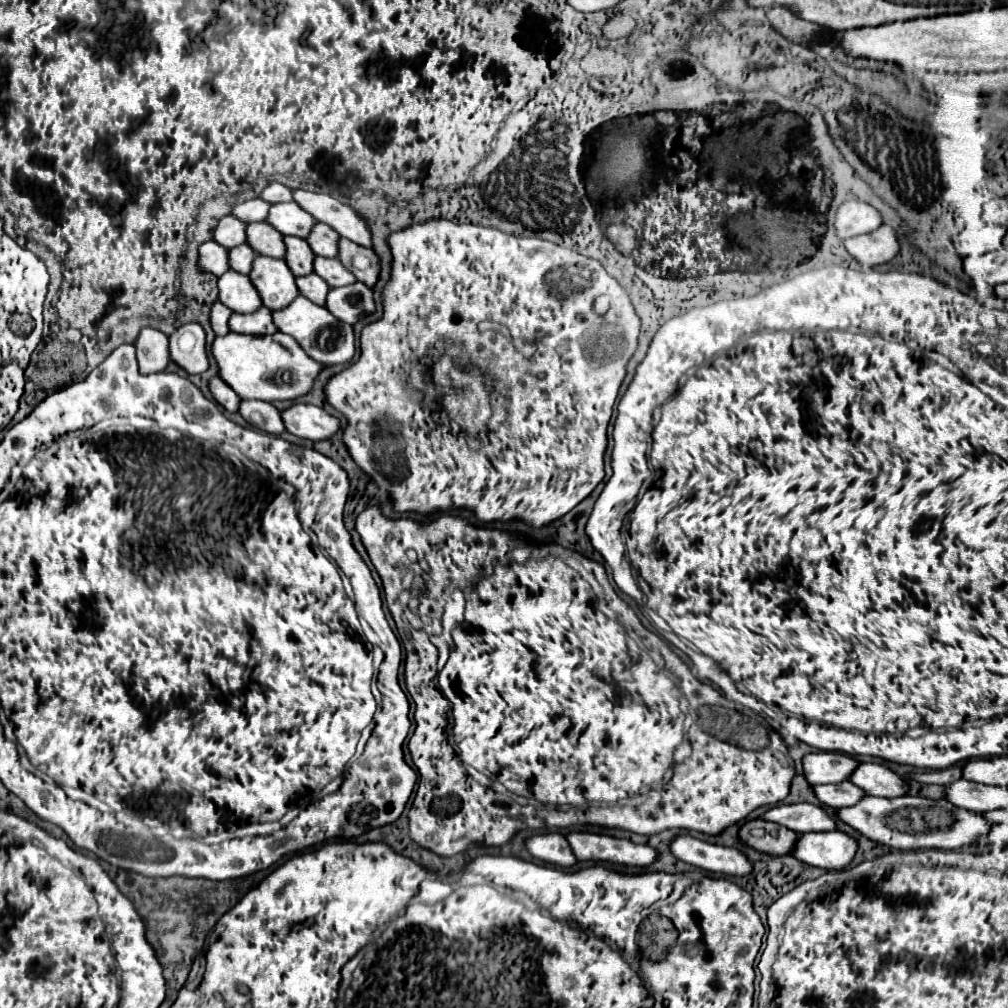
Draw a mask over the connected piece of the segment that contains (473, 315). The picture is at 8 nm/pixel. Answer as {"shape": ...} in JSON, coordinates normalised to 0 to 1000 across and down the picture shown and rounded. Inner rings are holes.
{"shape":[[[426,217],[426,219],[420,219],[420,221],[410,221],[410,223],[408,223],[408,225],[404,225],[404,227],[398,227],[398,229],[392,229],[392,231],[388,231],[388,233],[386,233],[386,235],[384,235],[384,243],[386,243],[386,249],[388,249],[388,255],[390,255],[390,259],[388,259],[388,271],[386,271],[386,279],[384,279],[384,283],[382,283],[382,287],[380,287],[380,293],[378,293],[378,303],[380,303],[380,313],[379,313],[379,315],[378,315],[378,316],[377,316],[377,317],[375,317],[375,318],[374,318],[374,319],[371,319],[371,320],[368,320],[368,322],[364,322],[364,324],[362,324],[362,326],[360,326],[360,328],[358,328],[358,354],[356,354],[356,356],[354,356],[354,358],[352,358],[352,360],[348,360],[348,362],[346,362],[346,364],[342,364],[342,366],[340,366],[340,368],[336,368],[336,370],[334,370],[334,372],[330,372],[330,374],[328,374],[328,376],[326,376],[326,378],[324,378],[324,382],[322,382],[322,386],[320,386],[320,390],[322,390],[322,398],[324,398],[324,400],[326,400],[326,402],[328,402],[328,404],[330,404],[330,406],[334,406],[334,408],[336,408],[336,410],[338,410],[338,412],[340,412],[340,414],[342,414],[342,416],[344,416],[344,422],[342,422],[342,426],[340,426],[340,441],[342,441],[342,443],[344,443],[344,449],[346,449],[346,451],[348,451],[348,455],[350,455],[350,457],[352,457],[352,459],[354,459],[354,461],[356,461],[356,465],[358,465],[358,467],[360,467],[360,469],[362,469],[362,471],[364,471],[364,473],[366,473],[366,475],[368,475],[368,477],[372,477],[372,481],[374,481],[374,483],[376,483],[376,485],[382,485],[382,487],[384,487],[384,491],[386,491],[386,495],[388,495],[388,499],[390,499],[390,507],[394,507],[394,509],[404,509],[404,507],[410,507],[410,509],[418,509],[418,511],[426,511],[426,509],[434,509],[434,507],[438,507],[438,509],[441,509],[441,507],[447,507],[447,505],[465,505],[465,507],[469,507],[469,509],[471,509],[471,513],[473,513],[473,515],[475,515],[475,517],[479,517],[479,519],[487,519],[487,517],[497,517],[497,519],[505,519],[505,517],[519,517],[519,519],[521,519],[521,521],[525,521],[525,523],[529,523],[529,525],[535,525],[535,523],[539,523],[539,521],[545,521],[545,519],[549,519],[549,517],[551,517],[551,515],[555,515],[555,513],[559,513],[559,511],[561,511],[561,509],[564,509],[564,507],[566,507],[566,505],[568,505],[568,503],[570,503],[570,501],[574,501],[574,499],[576,499],[576,497],[578,497],[578,495],[580,495],[580,493],[582,493],[582,491],[584,491],[584,489],[586,489],[586,487],[588,487],[588,485],[590,485],[590,483],[592,483],[592,481],[594,481],[594,479],[596,479],[596,475],[598,475],[598,473],[600,473],[600,467],[598,467],[598,451],[600,451],[600,445],[602,445],[602,422],[604,422],[604,416],[606,416],[606,410],[608,410],[608,402],[610,402],[610,396],[612,396],[612,390],[614,390],[614,384],[616,384],[616,380],[618,380],[618,376],[620,376],[620,362],[622,362],[622,358],[624,358],[624,356],[626,356],[626,354],[628,354],[628,350],[630,350],[630,348],[632,348],[632,334],[634,334],[634,324],[636,324],[636,318],[634,318],[634,314],[632,314],[632,311],[630,311],[630,309],[628,309],[628,303],[626,303],[626,299],[624,299],[624,291],[622,291],[622,289],[620,289],[620,287],[618,287],[618,285],[616,285],[616,283],[614,283],[614,281],[612,281],[612,279],[610,279],[610,277],[608,277],[608,275],[606,275],[606,273],[604,273],[604,271],[602,271],[602,269],[600,269],[600,265],[598,265],[598,263],[596,263],[596,261],[594,261],[594,257],[592,257],[592,255],[588,255],[588,253],[586,253],[586,255],[580,255],[580,253],[576,253],[576,251],[572,251],[572,249],[566,249],[566,247],[563,247],[563,245],[559,245],[559,243],[551,243],[551,241],[547,241],[547,239],[543,239],[543,238],[539,238],[539,237],[537,237],[537,236],[535,236],[535,235],[511,235],[511,233],[503,233],[503,231],[497,231],[497,229],[493,229],[493,227],[485,227],[485,225],[477,225],[477,223],[455,223],[455,221],[449,221],[449,219],[443,219],[443,217]],[[547,273],[559,273],[559,281],[557,281],[557,283],[559,283],[559,295],[557,295],[557,297],[556,297],[556,296],[555,296],[555,293],[554,293],[554,292],[553,292],[553,291],[552,291],[552,290],[551,290],[551,289],[547,289],[547,281],[543,281],[543,277],[547,277]],[[481,318],[483,318],[483,320],[489,320],[489,322],[495,322],[495,326],[489,326],[489,327],[488,327],[488,329],[487,329],[487,328],[482,328],[482,329],[479,329],[479,328],[475,328],[475,322],[477,322],[477,320],[481,320]],[[519,332],[521,332],[521,334],[523,334],[523,338],[527,338],[527,340],[531,340],[531,344],[533,344],[533,346],[535,346],[535,348],[531,348],[531,352],[529,352],[529,354],[527,354],[527,356],[526,356],[526,355],[522,355],[522,354],[521,354],[521,353],[520,353],[520,352],[519,352],[519,351],[518,351],[518,350],[516,350],[516,349],[514,349],[514,348],[513,348],[513,347],[512,347],[512,346],[511,346],[511,345],[510,345],[510,340],[509,340],[509,338],[511,338],[511,334],[519,334]],[[493,336],[499,336],[499,338],[501,338],[501,344],[509,344],[509,346],[497,346],[497,352],[505,352],[505,356],[501,356],[501,358],[503,358],[503,360],[501,360],[501,362],[503,362],[503,366],[505,366],[505,368],[507,368],[507,372],[509,372],[509,376],[507,376],[507,374],[505,374],[505,372],[501,372],[501,370],[497,370],[497,356],[491,356],[491,354],[493,354],[493,352],[495,352],[495,350],[493,350],[493,346],[491,346],[491,338],[493,338]],[[533,336],[541,336],[541,338],[543,338],[543,340],[549,340],[549,344],[551,344],[551,346],[547,346],[547,342],[545,342],[545,346],[539,346],[539,342],[537,342],[537,344],[535,344],[535,340],[537,340],[537,338],[533,338]],[[409,354],[411,354],[411,355],[412,355],[412,356],[414,356],[414,357],[415,357],[415,358],[416,358],[416,359],[417,359],[417,360],[419,360],[419,361],[420,361],[420,362],[422,362],[422,364],[423,364],[423,365],[428,365],[428,367],[424,367],[424,366],[422,366],[422,367],[423,367],[423,368],[422,368],[422,367],[421,367],[421,369],[423,369],[423,370],[422,370],[422,371],[421,371],[421,374],[422,374],[422,377],[423,377],[423,378],[425,378],[425,379],[422,379],[422,381],[424,381],[424,380],[426,380],[426,379],[427,379],[427,378],[428,378],[428,380],[427,380],[427,382],[425,382],[425,383],[430,383],[430,384],[427,384],[427,386],[430,386],[430,387],[429,387],[429,388],[428,388],[428,390],[427,390],[427,391],[425,391],[425,392],[428,392],[428,393],[429,393],[429,390],[431,390],[431,389],[432,389],[432,388],[435,388],[435,389],[436,389],[436,390],[435,390],[435,392],[438,392],[438,390],[441,390],[441,392],[440,392],[440,393],[439,393],[439,395],[438,395],[438,401],[439,401],[439,402],[440,402],[440,407],[441,407],[441,408],[442,408],[442,409],[443,409],[443,410],[444,410],[444,411],[445,411],[445,414],[446,414],[446,415],[447,415],[447,417],[449,417],[449,418],[451,418],[451,419],[452,419],[452,420],[454,420],[454,421],[455,421],[455,423],[456,423],[456,424],[457,424],[457,425],[458,425],[458,426],[460,426],[460,427],[463,427],[463,428],[464,428],[464,429],[465,429],[465,430],[466,430],[466,431],[467,431],[467,432],[465,432],[465,430],[463,430],[463,428],[455,428],[455,424],[451,424],[451,420],[447,420],[447,418],[445,418],[445,416],[443,416],[443,414],[439,414],[439,410],[434,410],[434,412],[432,412],[432,410],[430,410],[430,408],[426,408],[426,406],[422,406],[422,404],[420,404],[420,392],[418,392],[418,390],[416,390],[416,388],[414,388],[414,386],[410,386],[410,384],[406,384],[406,382],[402,382],[402,379],[406,379],[406,380],[407,380],[407,381],[408,381],[408,377],[407,377],[407,376],[404,376],[404,375],[403,375],[403,374],[400,374],[400,372],[401,372],[401,370],[400,370],[400,369],[401,369],[401,368],[403,368],[403,367],[405,367],[405,366],[406,366],[406,365],[407,365],[407,360],[406,360],[406,356],[407,356],[407,355],[409,355]],[[467,360],[471,360],[471,362],[475,362],[475,365],[476,365],[476,366],[477,366],[477,367],[478,367],[478,369],[479,369],[479,370],[480,370],[480,371],[481,371],[481,372],[482,372],[482,373],[483,373],[483,374],[484,374],[484,375],[485,375],[485,377],[484,377],[484,379],[483,379],[483,382],[484,382],[484,383],[485,383],[485,384],[486,384],[486,385],[487,385],[487,386],[490,386],[490,384],[491,384],[491,391],[487,391],[487,393],[486,393],[486,396],[487,396],[487,401],[486,401],[486,396],[485,396],[485,391],[486,391],[486,386],[484,386],[484,384],[483,384],[483,383],[482,383],[482,382],[480,382],[480,381],[479,381],[479,379],[480,379],[480,378],[482,378],[482,376],[483,376],[483,375],[482,375],[482,374],[481,374],[481,373],[480,373],[480,372],[478,372],[478,371],[477,371],[477,368],[476,368],[476,367],[475,367],[475,365],[473,365],[473,364],[472,364],[472,363],[470,363],[470,362],[469,362],[469,361],[467,361]],[[486,414],[487,414],[487,428],[489,428],[489,430],[485,430],[485,432],[483,432],[483,430],[477,430],[477,432],[473,432],[473,434],[471,434],[471,432],[472,432],[472,431],[473,431],[473,430],[474,430],[474,429],[476,429],[476,428],[478,428],[478,427],[480,427],[480,426],[481,426],[481,425],[482,425],[482,422],[483,422],[483,419],[484,419],[484,417],[485,417],[485,416],[486,416]]]}

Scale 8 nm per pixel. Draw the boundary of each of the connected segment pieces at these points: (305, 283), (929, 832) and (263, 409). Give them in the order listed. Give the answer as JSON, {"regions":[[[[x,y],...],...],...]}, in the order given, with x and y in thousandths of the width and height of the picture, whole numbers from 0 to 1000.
{"regions":[[[[313,271],[295,275],[293,283],[301,295],[305,295],[307,299],[311,299],[314,303],[320,303],[320,297],[324,295],[324,289],[326,289],[324,281],[320,281],[320,277],[316,277],[316,273],[313,273]]],[[[856,791],[846,801],[828,803],[830,813],[844,818],[856,830],[886,840],[894,844],[908,844],[908,842],[953,842],[967,836],[973,828],[979,826],[981,816],[971,813],[971,807],[955,805],[951,801],[943,801],[938,793],[926,795],[918,791]]],[[[239,398],[235,410],[259,428],[281,430],[279,410],[265,398]]]]}

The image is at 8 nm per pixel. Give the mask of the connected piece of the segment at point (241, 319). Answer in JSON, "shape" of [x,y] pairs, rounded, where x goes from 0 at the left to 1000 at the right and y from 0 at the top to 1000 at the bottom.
{"shape":[[[257,305],[257,309],[249,313],[239,313],[231,311],[227,314],[227,328],[231,330],[251,330],[251,332],[261,332],[261,330],[273,330],[273,322],[269,320],[269,307]]]}

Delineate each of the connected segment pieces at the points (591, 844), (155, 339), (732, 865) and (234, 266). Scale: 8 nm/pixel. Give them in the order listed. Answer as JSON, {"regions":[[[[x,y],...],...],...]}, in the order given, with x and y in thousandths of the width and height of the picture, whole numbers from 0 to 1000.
{"regions":[[[[568,824],[563,826],[563,834],[566,844],[576,854],[602,854],[614,858],[640,860],[650,854],[652,844],[644,838],[630,838],[624,832],[614,832],[596,826]]],[[[140,326],[134,336],[134,352],[136,362],[142,372],[146,370],[158,370],[168,360],[168,348],[166,348],[166,332],[156,326]]],[[[672,828],[664,836],[664,844],[693,862],[705,864],[705,866],[715,866],[715,868],[743,868],[745,856],[743,852],[727,842],[727,840],[715,840],[715,838],[705,838],[701,834],[689,832],[686,828]]],[[[245,241],[229,247],[225,251],[225,257],[227,257],[227,267],[229,269],[235,269],[239,273],[247,273],[249,269],[249,257],[253,257],[253,251],[249,249],[249,245],[245,245]]]]}

